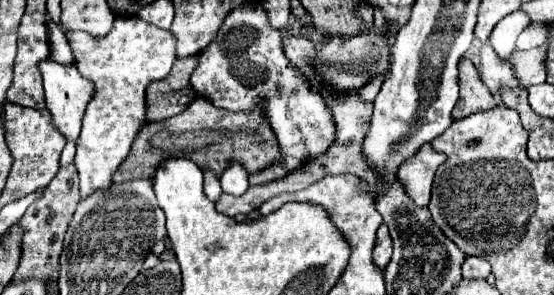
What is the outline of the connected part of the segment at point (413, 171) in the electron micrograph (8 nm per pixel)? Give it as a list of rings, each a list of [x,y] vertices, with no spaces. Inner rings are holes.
[[[431,144],[421,146],[421,150],[415,154],[415,158],[405,160],[399,168],[401,184],[407,190],[407,196],[421,208],[429,204],[431,198],[431,184],[437,166],[441,166],[447,160],[445,154],[439,154],[431,148]]]

